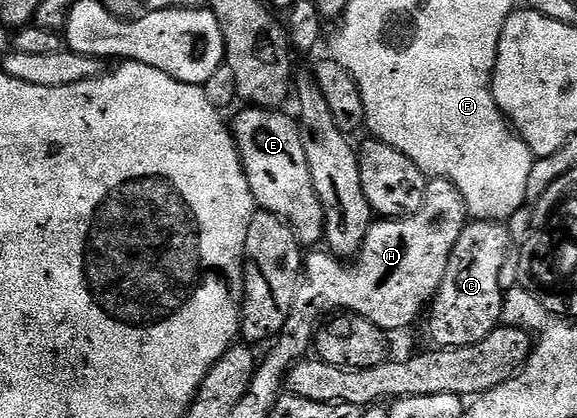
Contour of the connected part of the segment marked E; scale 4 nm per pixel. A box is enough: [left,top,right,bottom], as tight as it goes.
[231,106,325,245]

